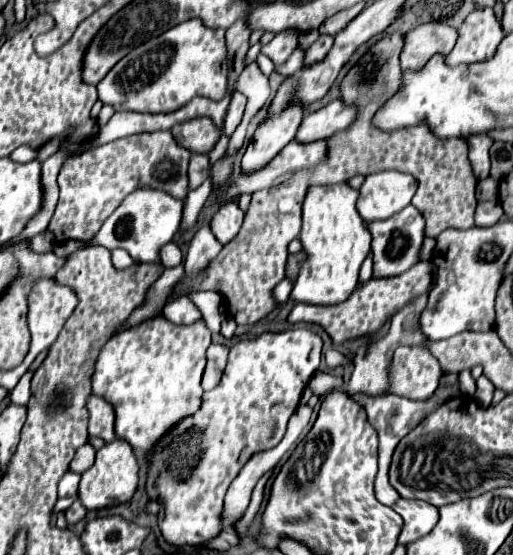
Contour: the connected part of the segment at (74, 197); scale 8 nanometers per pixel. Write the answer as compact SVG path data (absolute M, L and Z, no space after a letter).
M170 131L138 133L102 147L90 149L78 157L72 157L62 165L58 175L60 201L50 219L48 229L54 233L56 243L64 245L68 239L88 243L102 227L108 215L120 205L120 201L134 189L150 187L184 199L188 195L188 161L190 151L180 147Z

